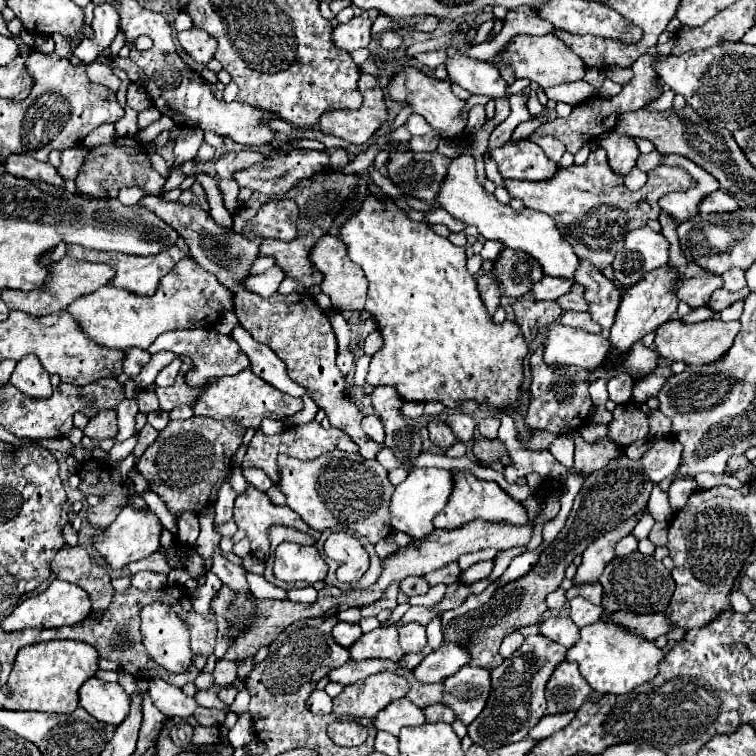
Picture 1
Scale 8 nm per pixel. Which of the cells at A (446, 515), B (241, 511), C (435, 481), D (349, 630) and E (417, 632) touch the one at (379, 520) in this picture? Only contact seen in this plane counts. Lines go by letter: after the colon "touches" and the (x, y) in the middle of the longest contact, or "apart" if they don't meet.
A: apart
B: touches (301, 517)
C: touches (389, 509)
D: apart
E: apart

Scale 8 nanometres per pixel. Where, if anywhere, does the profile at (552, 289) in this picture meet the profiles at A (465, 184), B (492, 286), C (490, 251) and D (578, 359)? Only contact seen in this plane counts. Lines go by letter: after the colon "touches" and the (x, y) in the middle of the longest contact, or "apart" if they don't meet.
A: touches (559, 277)
B: apart
C: apart
D: apart

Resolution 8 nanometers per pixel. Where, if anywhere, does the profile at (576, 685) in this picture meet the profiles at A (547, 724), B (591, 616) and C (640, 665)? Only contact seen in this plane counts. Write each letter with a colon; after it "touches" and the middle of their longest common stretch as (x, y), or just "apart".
A: touches (560, 713)
B: apart
C: touches (580, 673)

